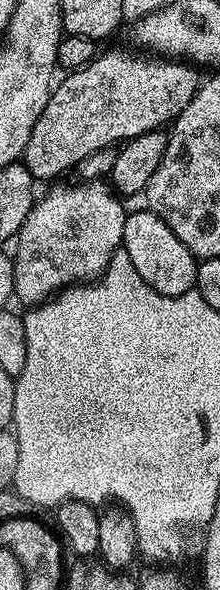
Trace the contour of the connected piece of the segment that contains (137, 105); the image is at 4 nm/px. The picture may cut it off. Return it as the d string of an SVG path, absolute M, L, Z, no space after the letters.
M120 48L113 52L101 51L85 68L67 73L63 77L65 80L53 87L46 110L42 110L38 122L34 122L34 131L30 134L30 142L26 142L22 157L26 170L30 170L37 182L52 182L56 180L55 176L63 172L71 173L80 165L82 158L94 154L96 150L123 145L147 132L161 131L171 125L182 110L186 110L190 98L194 98L200 89L202 76L196 73L199 71L183 60L136 52L123 52Z

